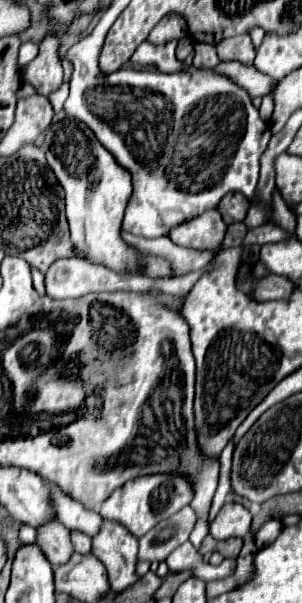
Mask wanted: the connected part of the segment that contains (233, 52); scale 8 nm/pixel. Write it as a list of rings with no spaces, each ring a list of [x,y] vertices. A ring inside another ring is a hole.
[[[237,35],[233,39],[223,39],[217,45],[217,55],[221,61],[239,61],[245,65],[253,65],[255,49],[249,35]]]

